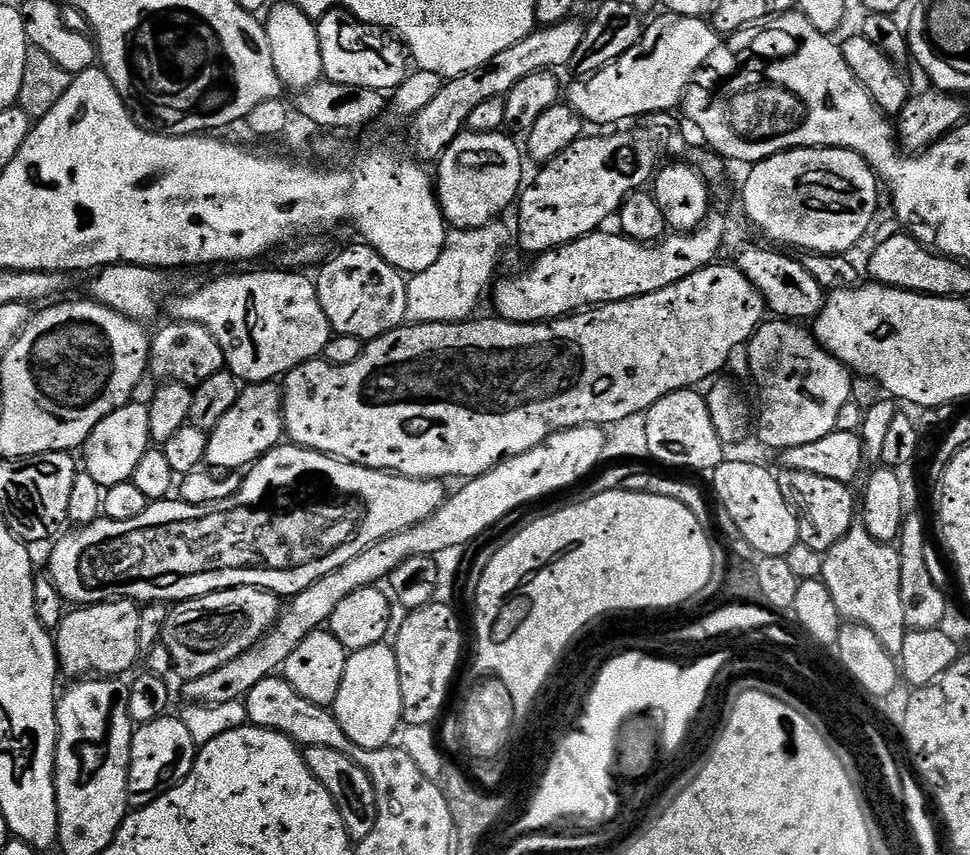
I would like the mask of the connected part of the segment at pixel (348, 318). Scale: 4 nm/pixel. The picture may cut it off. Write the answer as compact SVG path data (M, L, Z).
M356 242L353 248L348 248L335 256L336 253L319 269L320 277L315 277L314 280L318 302L322 302L322 310L330 322L333 333L367 342L377 340L382 334L401 327L405 323L404 315L408 305L408 280L405 273L390 266L386 258L379 256L373 248L363 242Z

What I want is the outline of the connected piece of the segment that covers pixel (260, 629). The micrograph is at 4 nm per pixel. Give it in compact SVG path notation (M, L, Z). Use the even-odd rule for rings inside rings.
M227 588L225 592L177 603L169 611L162 637L162 643L173 656L175 675L180 675L181 681L202 678L202 674L210 674L210 670L236 660L238 654L255 647L267 636L280 619L281 611L281 601L263 588Z

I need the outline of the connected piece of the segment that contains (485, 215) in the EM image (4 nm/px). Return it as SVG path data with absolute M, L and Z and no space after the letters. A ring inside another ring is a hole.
M461 132L454 142L442 153L438 161L440 169L434 172L434 187L440 201L440 210L444 219L452 228L485 228L488 224L499 221L508 207L517 203L518 197L525 187L524 164L526 156L512 140L511 135L499 132Z

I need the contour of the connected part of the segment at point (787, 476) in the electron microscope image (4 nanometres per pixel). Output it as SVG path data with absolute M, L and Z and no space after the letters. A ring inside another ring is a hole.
M784 468L776 481L782 490L782 498L786 498L798 518L800 543L810 546L810 550L828 552L857 523L858 500L852 497L853 489L849 485L834 482L834 478L822 478L818 474L789 468Z

